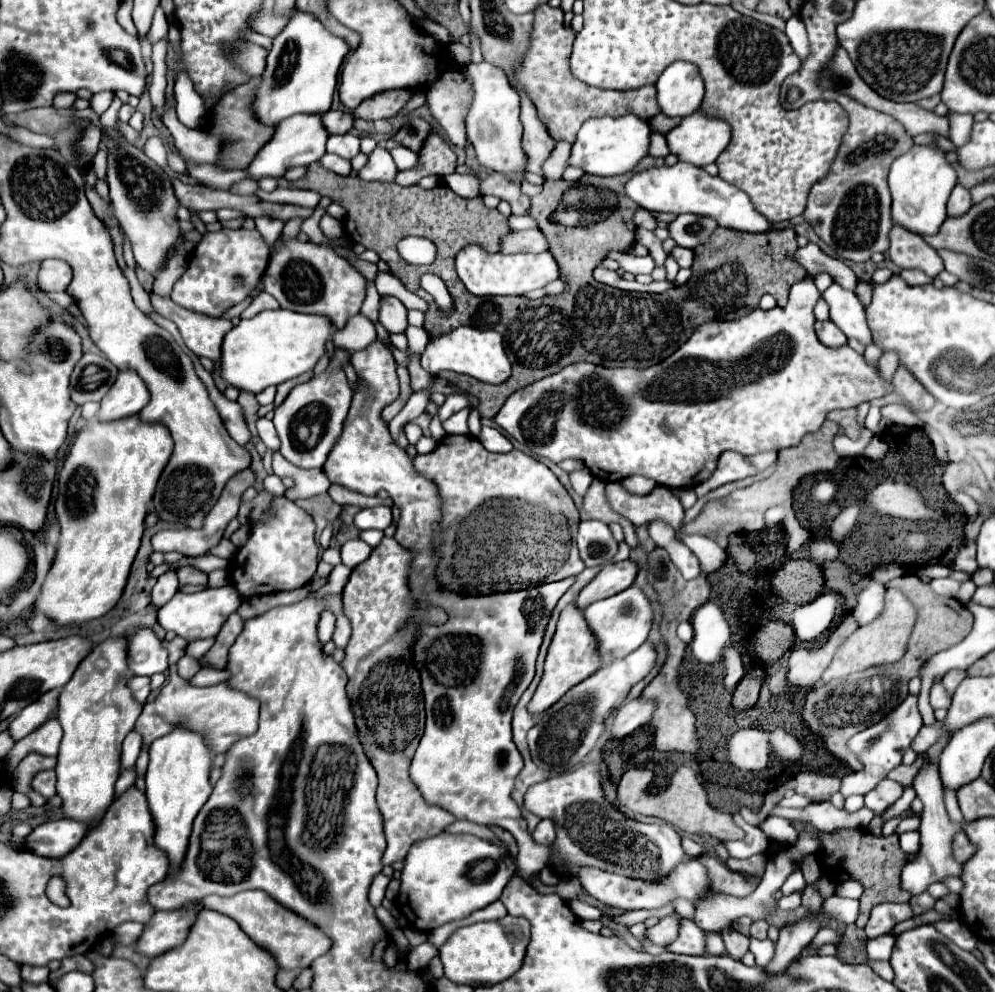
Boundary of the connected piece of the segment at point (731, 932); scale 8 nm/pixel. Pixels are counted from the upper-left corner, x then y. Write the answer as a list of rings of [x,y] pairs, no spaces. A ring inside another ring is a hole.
[[[728,927],[728,929],[722,931],[722,939],[726,943],[728,955],[732,955],[734,959],[740,959],[748,951],[748,937],[742,935],[742,933],[738,933],[732,927]]]

